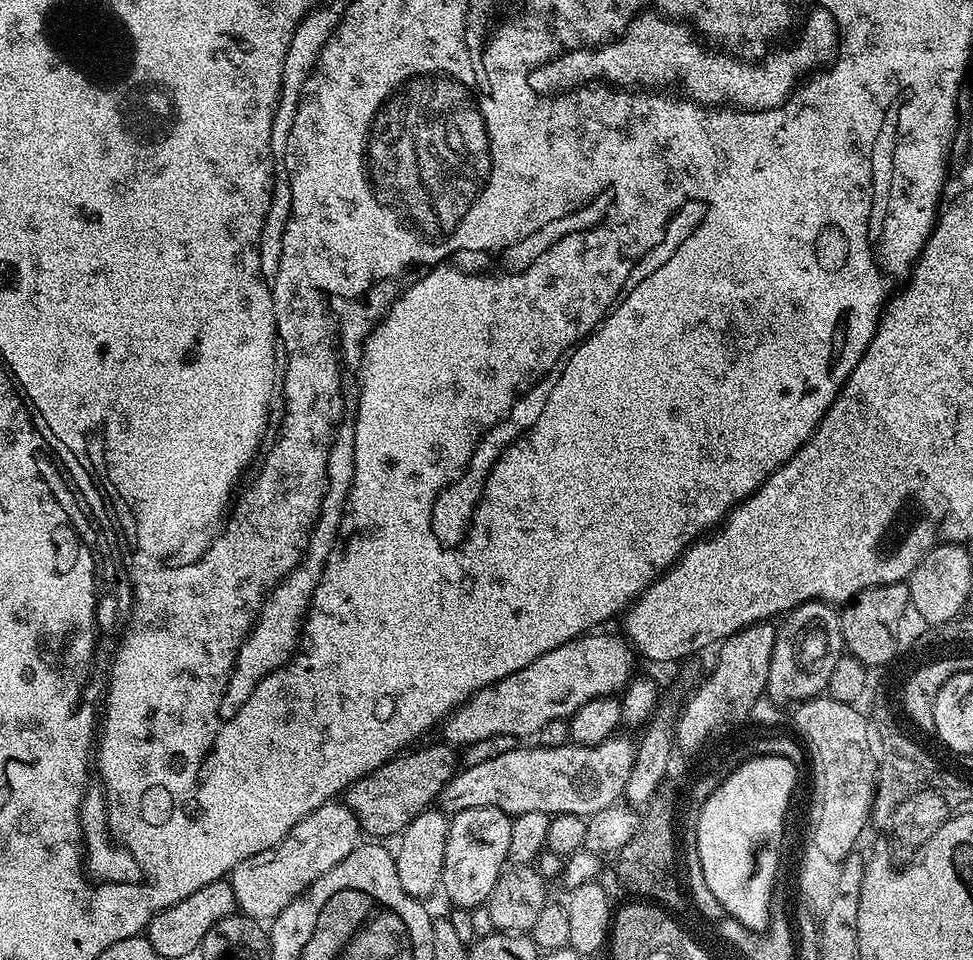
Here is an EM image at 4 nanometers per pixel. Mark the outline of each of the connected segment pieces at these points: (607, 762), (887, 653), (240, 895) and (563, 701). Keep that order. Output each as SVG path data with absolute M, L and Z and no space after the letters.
M613 734L594 746L571 742L553 748L517 746L514 750L500 755L499 758L482 762L479 766L461 767L440 791L439 811L455 814L462 810L478 810L478 806L494 806L513 818L535 812L541 812L550 818L562 814L587 818L598 814L598 810L606 810L623 797L626 778L630 778L630 770L636 761L636 744L620 735Z
M905 583L883 584L863 588L854 599L843 605L840 612L841 638L847 655L859 660L869 669L888 664L896 656L896 635L900 632L900 619L910 608L908 588Z
M329 802L318 806L318 810L314 810L305 820L293 826L282 842L278 842L270 850L252 853L250 858L246 858L239 866L232 869L230 879L237 909L243 915L261 922L275 920L276 916L282 914L282 910L286 910L286 906L290 906L290 902L297 900L315 880L322 878L322 874L334 870L338 862L345 860L357 848L361 840L360 824L347 804Z
M585 634L542 654L542 658L534 658L530 666L522 666L514 674L486 686L475 692L465 704L453 708L443 721L443 739L453 746L463 746L482 742L482 738L490 738L498 734L510 734L517 738L535 737L542 726L551 720L568 720L586 702L597 700L603 696L616 696L633 679L632 656L634 649L627 639L616 636L596 636L600 634Z

